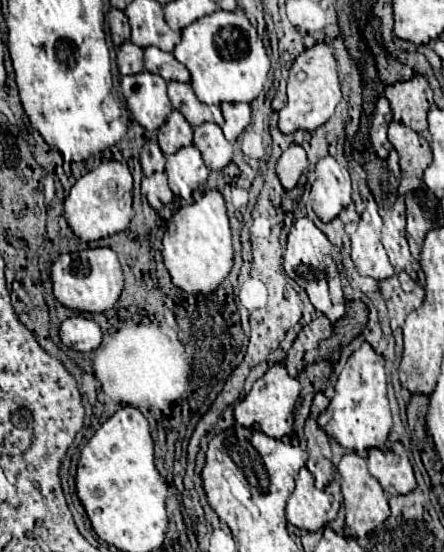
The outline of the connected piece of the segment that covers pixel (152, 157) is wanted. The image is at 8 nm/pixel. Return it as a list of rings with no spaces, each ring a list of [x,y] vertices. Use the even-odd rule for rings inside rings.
[[[148,141],[148,143],[142,147],[140,165],[142,165],[144,175],[152,175],[152,173],[156,173],[156,171],[164,171],[164,153],[160,151],[158,143]]]

